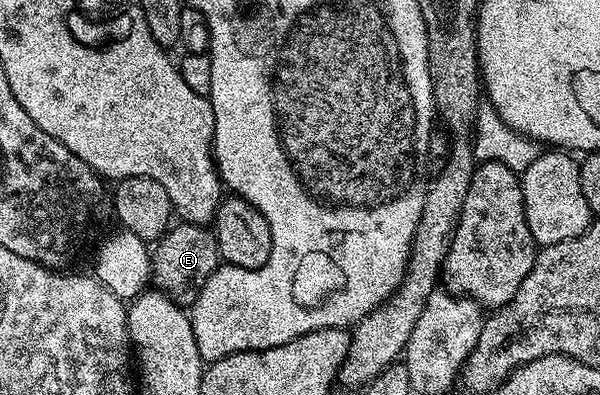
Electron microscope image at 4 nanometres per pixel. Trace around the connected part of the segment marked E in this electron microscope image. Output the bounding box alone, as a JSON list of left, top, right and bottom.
[150,223,221,306]

